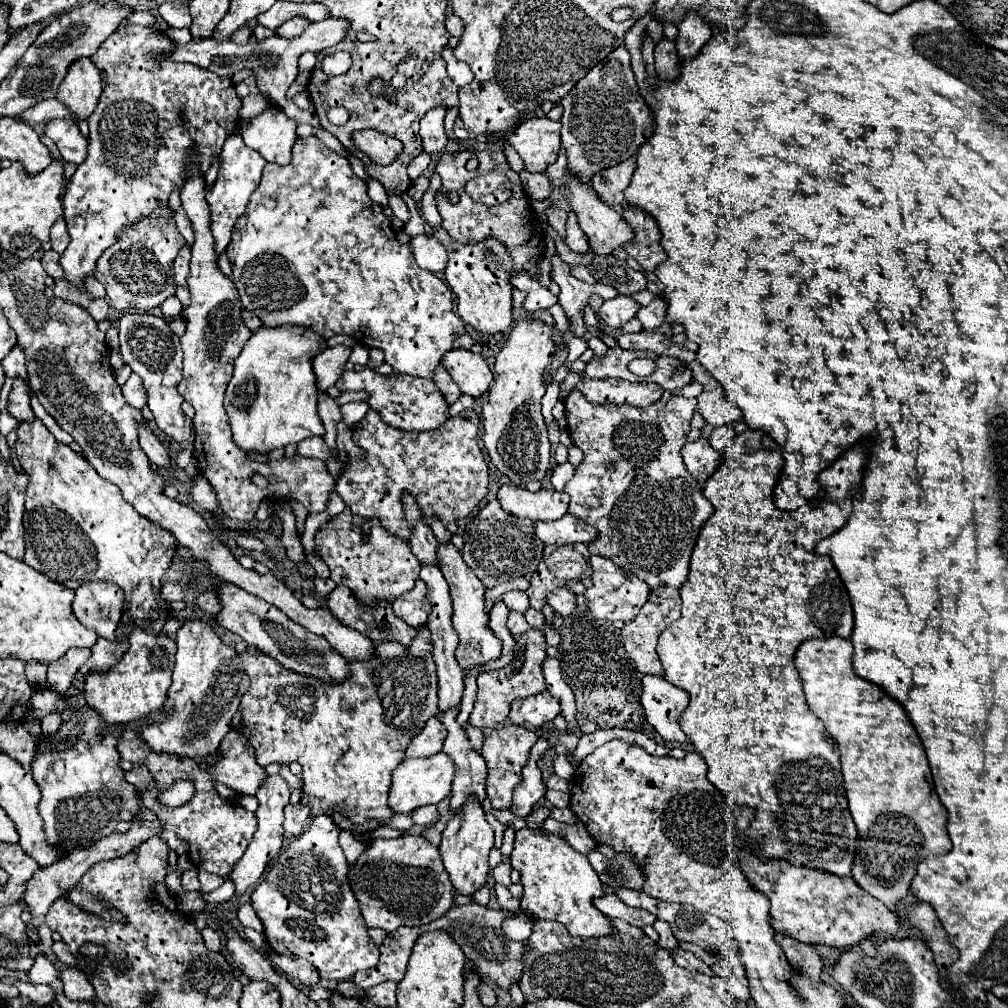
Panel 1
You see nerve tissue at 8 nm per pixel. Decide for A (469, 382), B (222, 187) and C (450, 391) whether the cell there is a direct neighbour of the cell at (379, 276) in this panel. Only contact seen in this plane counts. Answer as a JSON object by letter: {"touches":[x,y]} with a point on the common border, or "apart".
{"A":{"touches":[444,354]},"B":{"touches":[246,206]},"C":{"touches":[433,370]}}

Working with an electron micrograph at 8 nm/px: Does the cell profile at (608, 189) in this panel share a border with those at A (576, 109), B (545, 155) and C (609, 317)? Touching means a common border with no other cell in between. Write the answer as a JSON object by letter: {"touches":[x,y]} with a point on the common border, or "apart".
{"A":{"touches":[610,167]},"B":"apart","C":"apart"}

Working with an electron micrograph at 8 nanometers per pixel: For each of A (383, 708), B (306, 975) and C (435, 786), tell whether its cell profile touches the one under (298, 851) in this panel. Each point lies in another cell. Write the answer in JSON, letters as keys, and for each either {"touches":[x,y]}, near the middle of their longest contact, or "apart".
{"A":{"touches":[329,818]},"B":{"touches":[301,958]},"C":"apart"}

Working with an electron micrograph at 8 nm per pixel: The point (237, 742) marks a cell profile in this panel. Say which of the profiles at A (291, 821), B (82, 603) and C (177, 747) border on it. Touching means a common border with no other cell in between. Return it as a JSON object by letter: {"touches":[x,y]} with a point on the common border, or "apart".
{"A":"apart","B":"apart","C":{"touches":[222,740]}}

